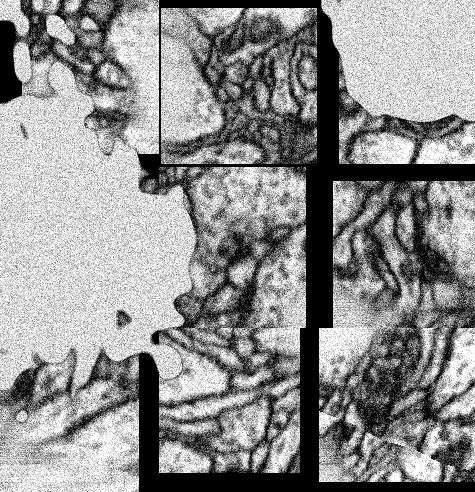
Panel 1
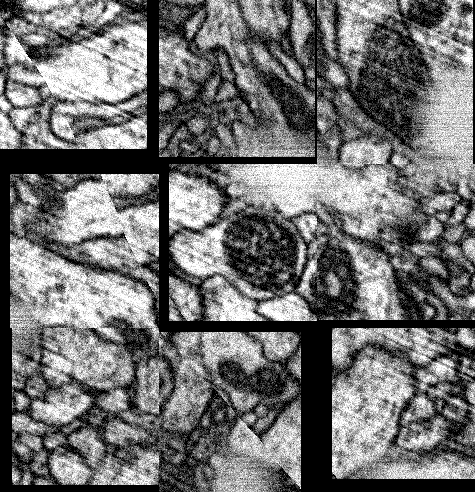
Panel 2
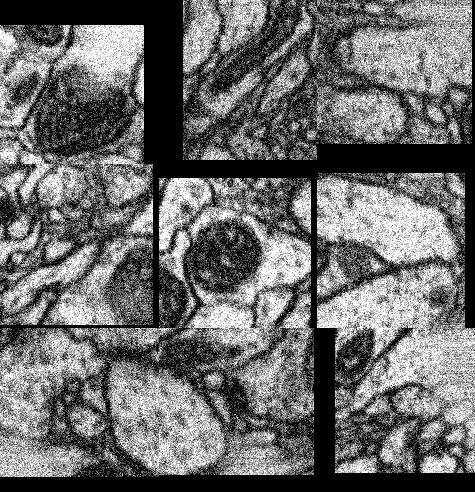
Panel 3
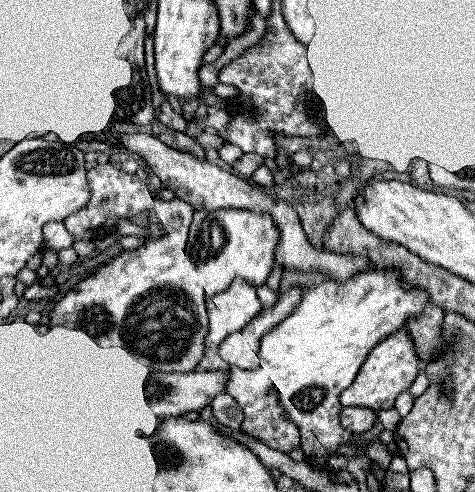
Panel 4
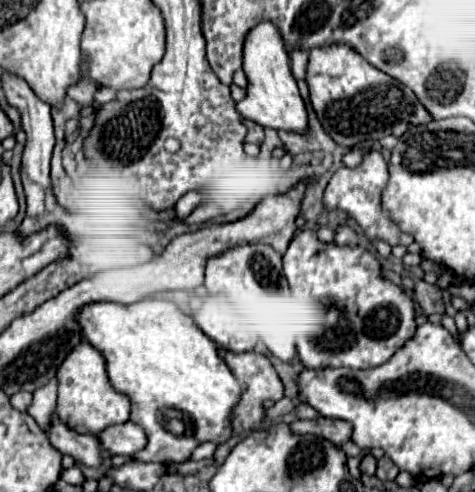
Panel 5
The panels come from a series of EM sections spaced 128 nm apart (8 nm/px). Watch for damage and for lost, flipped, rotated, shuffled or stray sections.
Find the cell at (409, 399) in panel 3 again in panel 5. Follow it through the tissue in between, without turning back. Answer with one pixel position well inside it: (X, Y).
(124, 439)

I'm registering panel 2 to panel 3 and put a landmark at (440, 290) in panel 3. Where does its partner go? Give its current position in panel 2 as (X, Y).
(21, 277)

